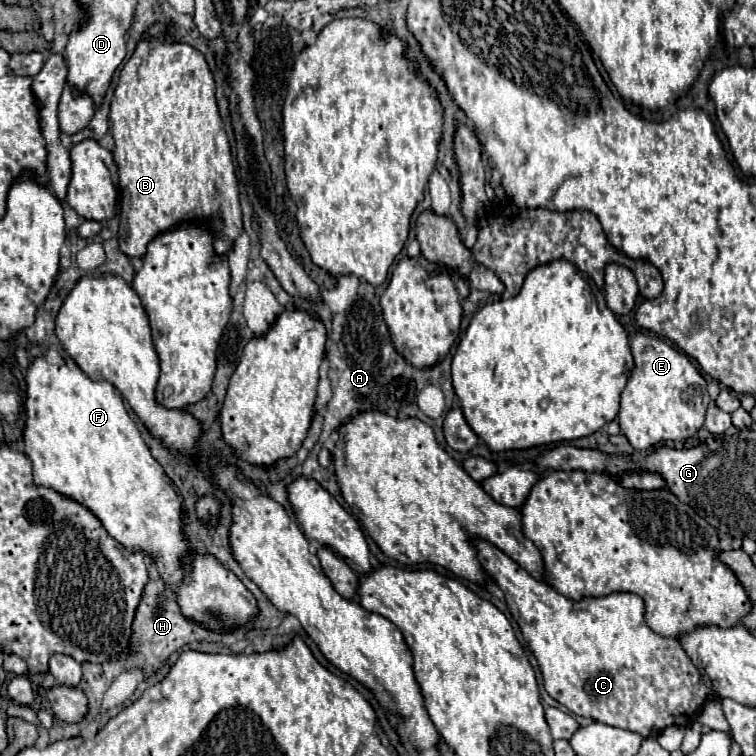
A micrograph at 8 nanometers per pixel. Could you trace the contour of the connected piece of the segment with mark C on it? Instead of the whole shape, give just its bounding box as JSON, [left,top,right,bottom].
[473,538,711,738]

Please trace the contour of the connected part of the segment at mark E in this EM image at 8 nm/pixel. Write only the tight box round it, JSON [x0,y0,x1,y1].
[617,332,709,450]

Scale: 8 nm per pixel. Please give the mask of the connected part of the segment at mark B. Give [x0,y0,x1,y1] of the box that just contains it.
[111,24,241,256]

